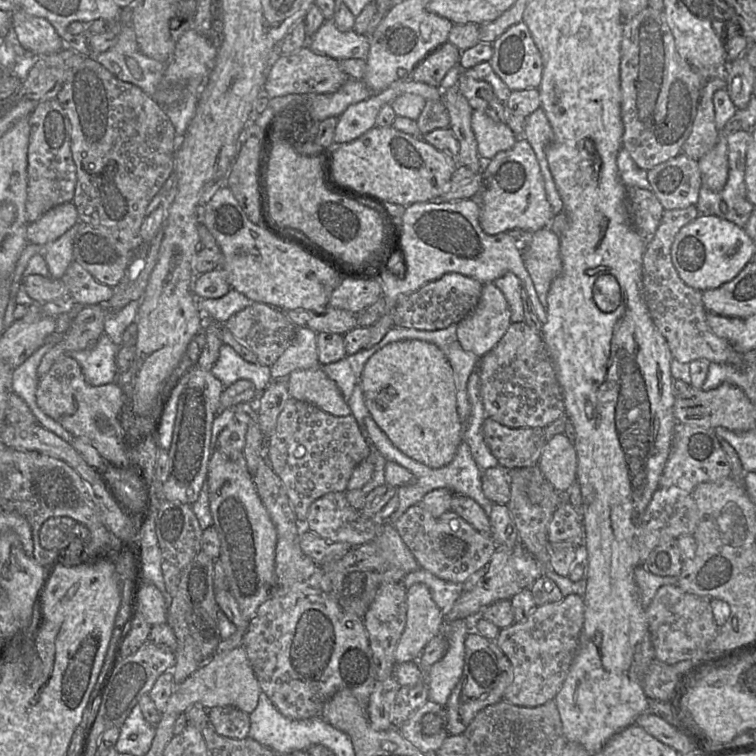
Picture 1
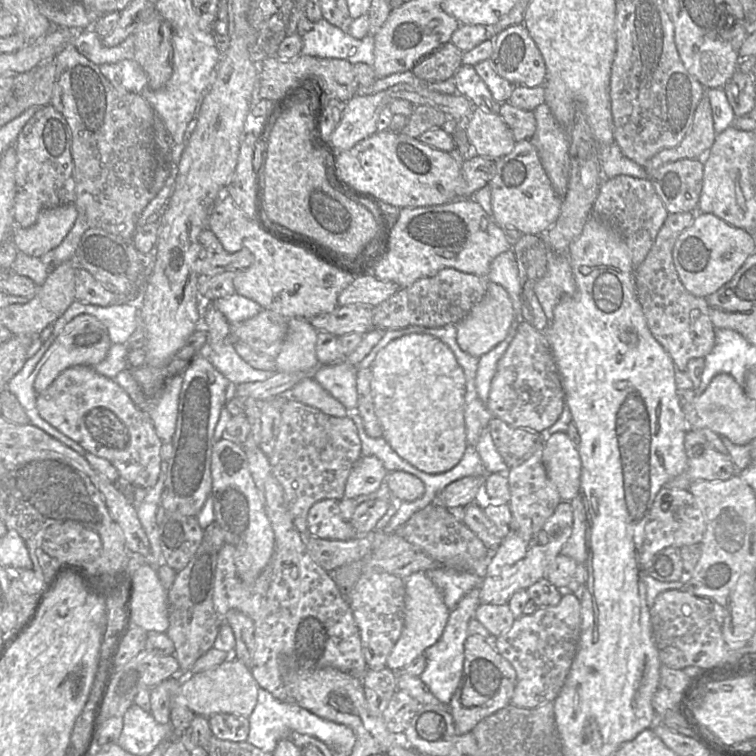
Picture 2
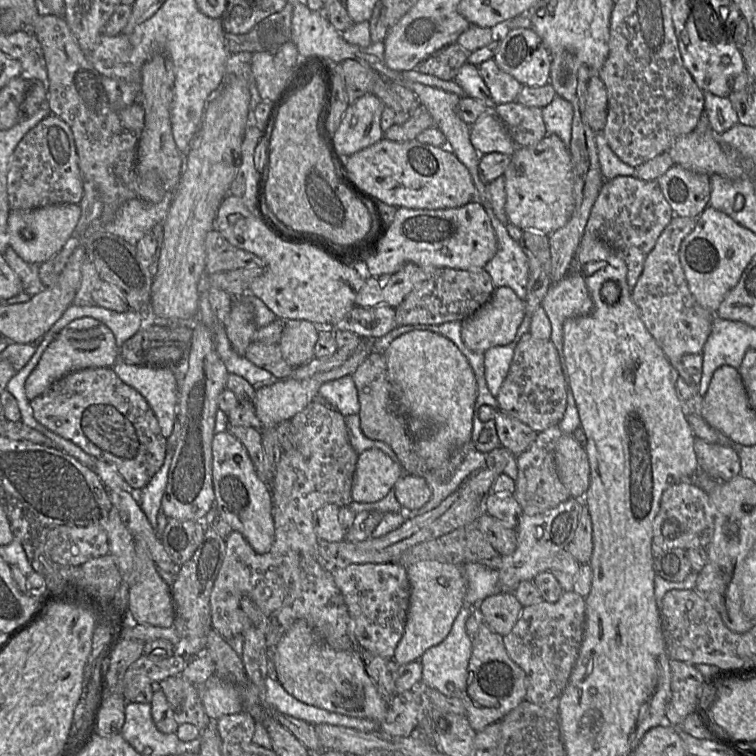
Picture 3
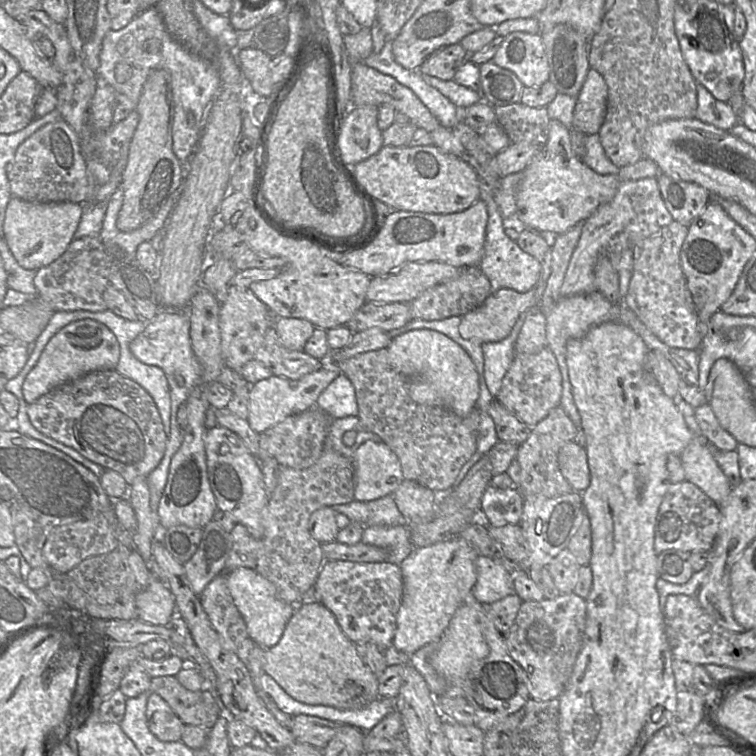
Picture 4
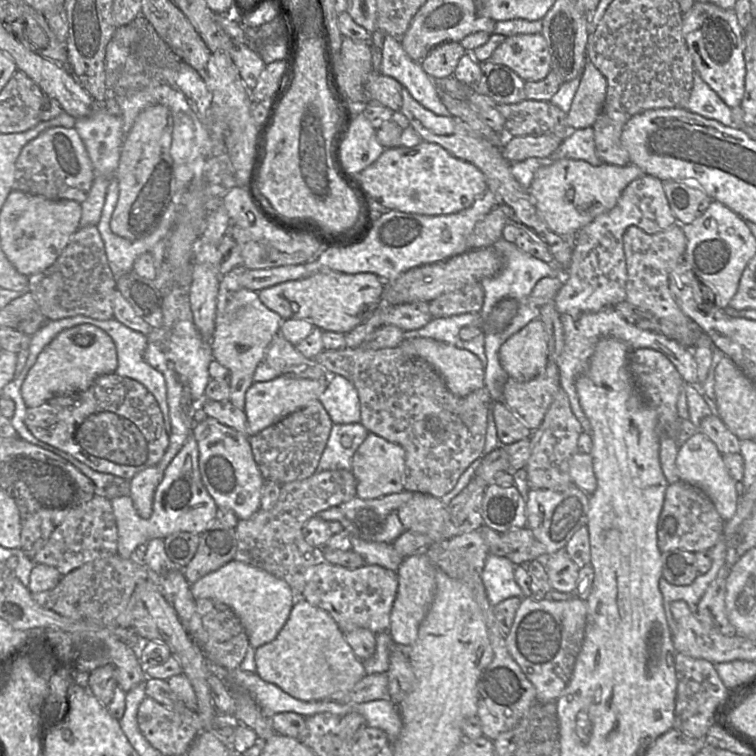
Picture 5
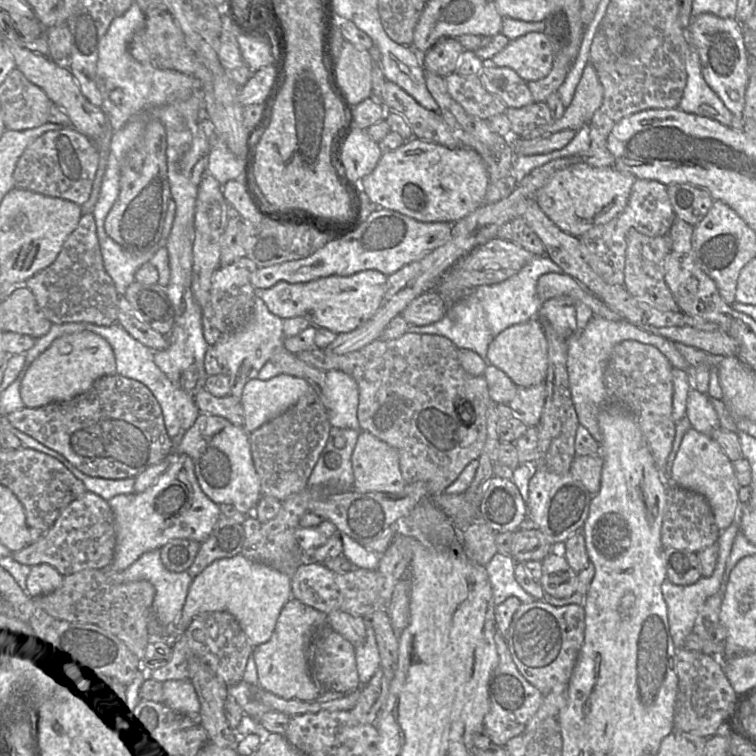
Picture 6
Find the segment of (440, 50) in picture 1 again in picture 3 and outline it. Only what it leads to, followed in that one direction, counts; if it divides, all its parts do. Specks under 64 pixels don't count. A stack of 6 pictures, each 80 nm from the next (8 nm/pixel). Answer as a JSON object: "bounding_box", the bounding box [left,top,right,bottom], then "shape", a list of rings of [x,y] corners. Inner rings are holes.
{"bounding_box":[417,43,468,80],"shape":[[[450,43],[426,57],[417,70],[442,80],[453,80],[461,66],[467,62],[468,54],[458,43]]]}

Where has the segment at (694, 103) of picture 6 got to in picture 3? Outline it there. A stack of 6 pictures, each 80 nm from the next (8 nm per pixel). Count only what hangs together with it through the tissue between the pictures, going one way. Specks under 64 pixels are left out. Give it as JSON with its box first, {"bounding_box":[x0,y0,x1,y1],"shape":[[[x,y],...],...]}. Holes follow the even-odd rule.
{"bounding_box":[703,91,738,135],"shape":[[[703,91],[704,113],[716,135],[721,135],[736,124],[738,116],[728,97],[719,97],[709,91]]]}

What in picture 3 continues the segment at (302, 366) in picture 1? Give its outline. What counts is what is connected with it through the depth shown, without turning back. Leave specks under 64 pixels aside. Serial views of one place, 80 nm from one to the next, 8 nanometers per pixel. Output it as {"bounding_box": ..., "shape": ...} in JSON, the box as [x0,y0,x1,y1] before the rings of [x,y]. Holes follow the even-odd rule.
{"bounding_box":[279,320,318,368],"shape":[[[282,320],[283,330],[279,347],[283,359],[293,368],[314,358],[318,326],[307,320]]]}

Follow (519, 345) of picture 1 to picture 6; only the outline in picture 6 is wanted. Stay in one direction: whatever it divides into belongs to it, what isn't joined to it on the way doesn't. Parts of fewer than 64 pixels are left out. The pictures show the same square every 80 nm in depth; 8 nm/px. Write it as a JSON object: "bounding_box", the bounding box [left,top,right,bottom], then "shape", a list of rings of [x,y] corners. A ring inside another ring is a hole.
{"bounding_box":[508,382,546,427],"shape":[[[543,382],[528,388],[518,388],[508,406],[527,427],[537,427],[545,400],[546,388]]]}

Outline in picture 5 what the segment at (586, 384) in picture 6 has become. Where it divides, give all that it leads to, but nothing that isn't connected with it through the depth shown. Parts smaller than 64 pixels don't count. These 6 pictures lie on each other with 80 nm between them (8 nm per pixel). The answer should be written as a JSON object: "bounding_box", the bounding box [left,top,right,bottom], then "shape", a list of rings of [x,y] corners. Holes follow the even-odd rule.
{"bounding_box":[557,307,705,436],"shape":[[[613,307],[604,308],[597,312],[586,312],[575,315],[563,313],[560,314],[560,321],[564,330],[564,348],[557,360],[557,366],[560,372],[560,386],[567,394],[571,410],[581,424],[583,431],[590,436],[592,433],[591,424],[580,405],[575,383],[577,377],[586,370],[596,344],[602,338],[613,337],[622,340],[631,348],[631,350],[651,348],[662,352],[678,370],[683,381],[690,384],[692,387],[695,387],[702,396],[705,395],[702,384],[697,382],[697,364],[691,349],[686,348],[675,340],[669,339],[661,334],[639,328],[638,326],[629,323]]]}

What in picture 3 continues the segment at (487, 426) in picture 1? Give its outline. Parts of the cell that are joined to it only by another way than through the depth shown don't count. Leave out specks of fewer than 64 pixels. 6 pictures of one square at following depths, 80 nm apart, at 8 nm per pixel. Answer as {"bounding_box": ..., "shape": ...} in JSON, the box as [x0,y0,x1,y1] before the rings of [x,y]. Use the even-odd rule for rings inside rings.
{"bounding_box":[480,407,537,457],"shape":[[[480,407],[480,419],[493,419],[501,447],[517,457],[533,443],[537,433],[528,425],[498,408]]]}

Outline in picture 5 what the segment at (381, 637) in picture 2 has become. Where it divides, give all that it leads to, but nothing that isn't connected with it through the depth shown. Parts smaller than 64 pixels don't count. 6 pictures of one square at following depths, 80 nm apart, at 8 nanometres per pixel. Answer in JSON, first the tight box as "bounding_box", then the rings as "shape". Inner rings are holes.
{"bounding_box":[297,560,398,634],"shape":[[[324,560],[309,570],[304,590],[297,599],[303,598],[313,606],[328,612],[343,632],[352,631],[357,628],[367,628],[374,634],[378,634],[388,632],[390,629],[390,615],[397,595],[398,585],[397,572],[388,568],[365,564],[357,569],[348,569],[339,565],[333,565]]]}

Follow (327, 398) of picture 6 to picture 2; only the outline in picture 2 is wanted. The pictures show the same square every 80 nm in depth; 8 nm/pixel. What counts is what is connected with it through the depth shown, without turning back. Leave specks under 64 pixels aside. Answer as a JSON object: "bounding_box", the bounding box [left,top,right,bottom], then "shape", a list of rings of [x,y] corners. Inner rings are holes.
{"bounding_box":[314,360,357,412],"shape":[[[345,360],[320,366],[314,379],[349,412],[357,411],[357,369]]]}

